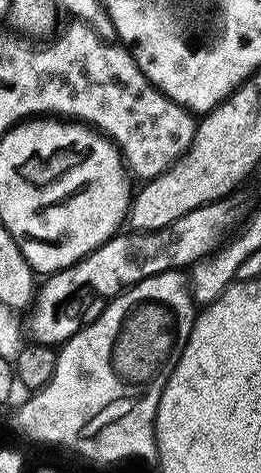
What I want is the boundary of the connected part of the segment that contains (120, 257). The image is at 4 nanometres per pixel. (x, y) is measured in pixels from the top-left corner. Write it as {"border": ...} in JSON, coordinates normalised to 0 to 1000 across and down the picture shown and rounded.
{"border":[[[893,425],[805,429],[797,438],[774,438],[693,459],[693,467],[602,493],[567,497],[460,493],[387,526],[360,531],[341,545],[314,548],[295,560],[192,584],[169,596],[180,600],[169,607],[161,600],[146,609],[130,643],[111,658],[115,715],[123,708],[134,715],[123,719],[157,734],[238,736],[245,725],[264,723],[295,702],[318,698],[341,674],[333,647],[360,632],[395,632],[391,636],[444,632],[475,615],[521,607],[571,586],[674,569],[728,569],[797,539],[824,537],[858,507],[939,463],[927,433],[885,427]]]}

